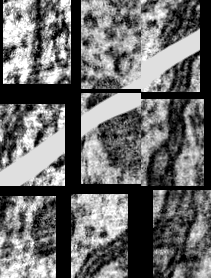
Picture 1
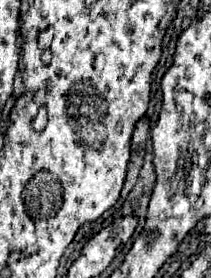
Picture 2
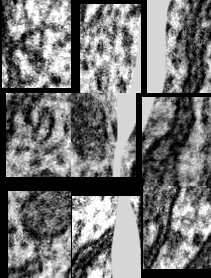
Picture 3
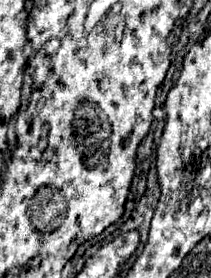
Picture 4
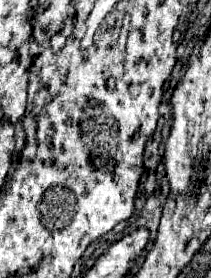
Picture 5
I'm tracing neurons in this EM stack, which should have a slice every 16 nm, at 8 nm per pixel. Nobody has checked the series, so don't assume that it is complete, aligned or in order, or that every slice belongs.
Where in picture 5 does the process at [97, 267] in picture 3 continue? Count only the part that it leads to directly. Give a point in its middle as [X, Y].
[116, 262]

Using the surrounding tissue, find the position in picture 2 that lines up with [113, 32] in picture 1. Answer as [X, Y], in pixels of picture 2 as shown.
[89, 28]

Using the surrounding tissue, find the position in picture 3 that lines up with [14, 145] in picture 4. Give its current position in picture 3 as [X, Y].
[10, 136]

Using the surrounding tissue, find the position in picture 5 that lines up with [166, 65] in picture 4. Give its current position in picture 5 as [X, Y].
[171, 61]

